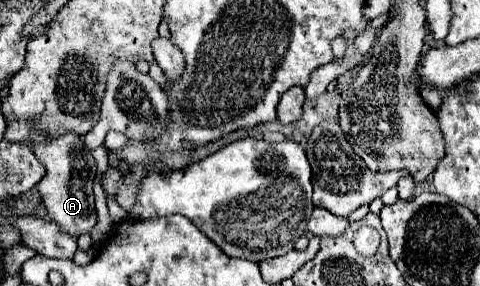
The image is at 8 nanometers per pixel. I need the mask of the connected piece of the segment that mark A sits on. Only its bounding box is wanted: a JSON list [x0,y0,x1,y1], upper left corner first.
[31,133,97,237]

